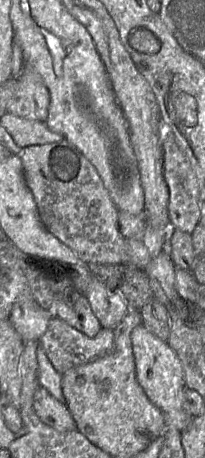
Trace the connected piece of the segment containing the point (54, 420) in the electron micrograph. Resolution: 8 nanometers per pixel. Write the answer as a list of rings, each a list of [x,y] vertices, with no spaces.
[[[42,386],[35,392],[34,410],[43,423],[58,431],[72,431],[77,429],[66,403],[54,398]]]

